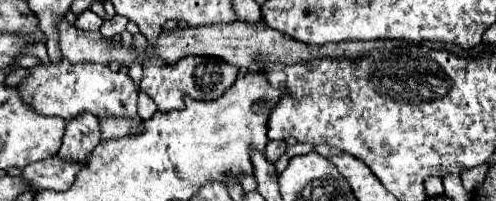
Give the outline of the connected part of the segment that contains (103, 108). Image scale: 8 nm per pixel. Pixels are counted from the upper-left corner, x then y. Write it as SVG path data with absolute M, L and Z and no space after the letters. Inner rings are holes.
M40 62L28 68L28 74L16 86L24 104L34 108L40 114L60 116L66 122L72 120L80 112L92 112L94 116L102 118L106 114L118 116L136 116L136 98L138 90L128 74L112 72L108 66L100 64L80 64L72 66L70 62Z

